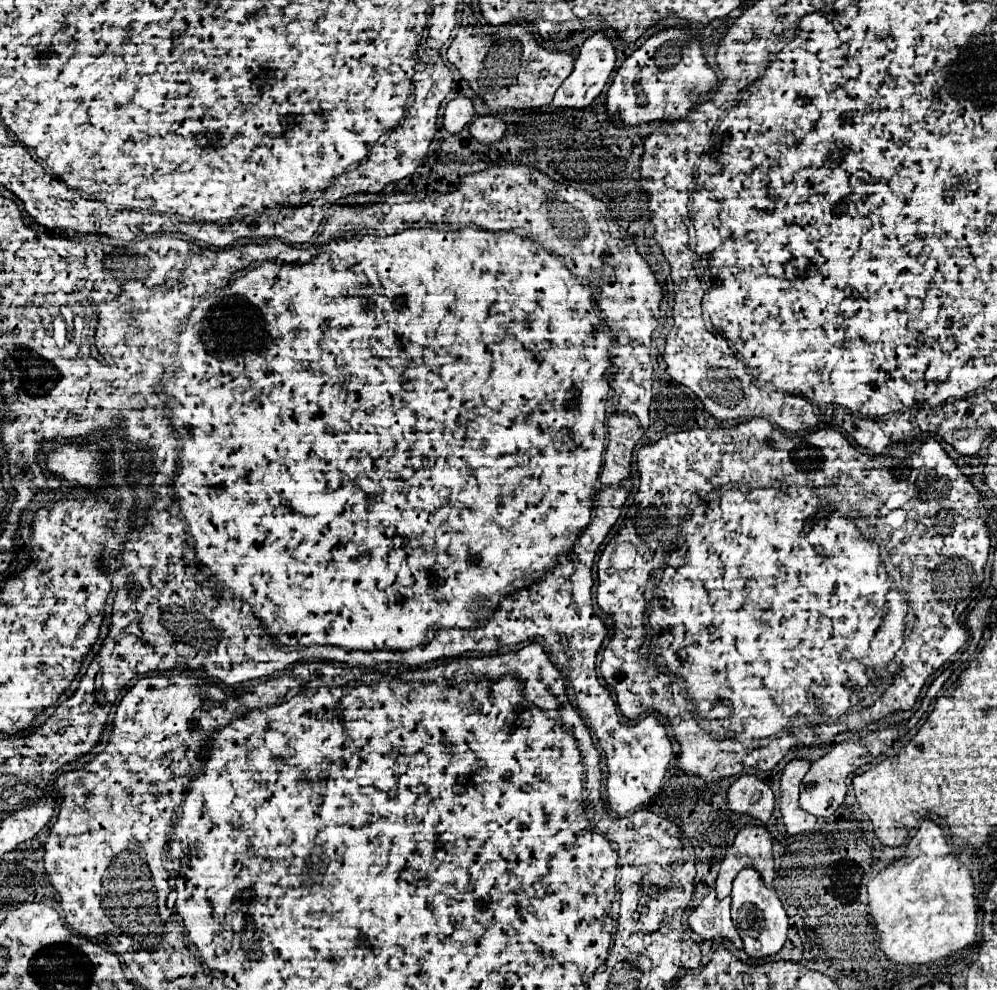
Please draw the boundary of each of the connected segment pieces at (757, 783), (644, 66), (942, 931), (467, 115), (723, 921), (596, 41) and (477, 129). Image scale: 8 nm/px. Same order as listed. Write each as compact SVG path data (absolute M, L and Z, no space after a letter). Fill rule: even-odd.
M740 776L728 788L728 808L734 814L748 814L754 820L768 822L774 810L774 794L756 776Z
M668 28L648 38L644 46L630 54L618 68L606 94L606 110L614 120L626 126L684 120L688 110L698 104L696 100L708 94L716 84L718 78L708 66L702 48L692 42L688 50L680 50L678 28Z
M922 820L906 848L906 856L886 866L868 882L868 912L880 936L880 948L884 956L896 964L932 964L976 940L976 902L970 870L954 854L938 856L938 852L944 850L948 850L948 846L942 828L932 820Z
M458 96L454 100L448 102L446 110L444 110L444 128L450 134L460 134L474 118L474 106L472 100Z
M710 890L702 904L690 914L688 926L706 940L730 940L742 950L742 938L730 920L730 896L718 900L716 892Z
M596 32L592 38L588 38L574 62L574 70L572 74L564 80L564 84L556 90L554 100L550 102L550 108L570 108L570 110L582 110L588 108L604 90L610 74L614 72L614 64L616 64L616 54L614 48L610 44L610 40L606 38L604 32Z
M478 116L470 124L470 134L476 138L480 144L494 144L504 138L506 126L500 120L500 116Z

